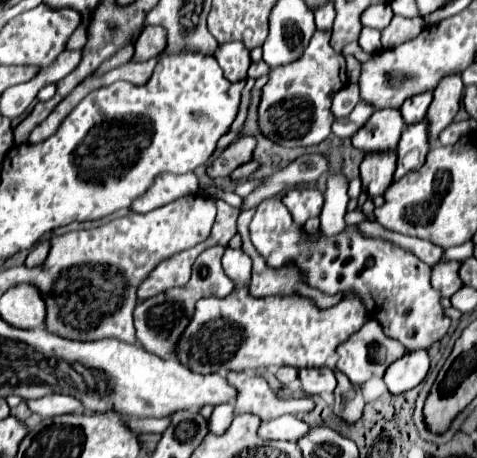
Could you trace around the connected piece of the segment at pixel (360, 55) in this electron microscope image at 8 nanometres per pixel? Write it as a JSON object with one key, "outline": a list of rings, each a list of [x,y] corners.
{"outline":[[[354,41],[343,49],[343,55],[354,55],[360,62],[364,63],[368,59],[372,59],[370,53],[364,52],[358,45],[358,41]]]}

